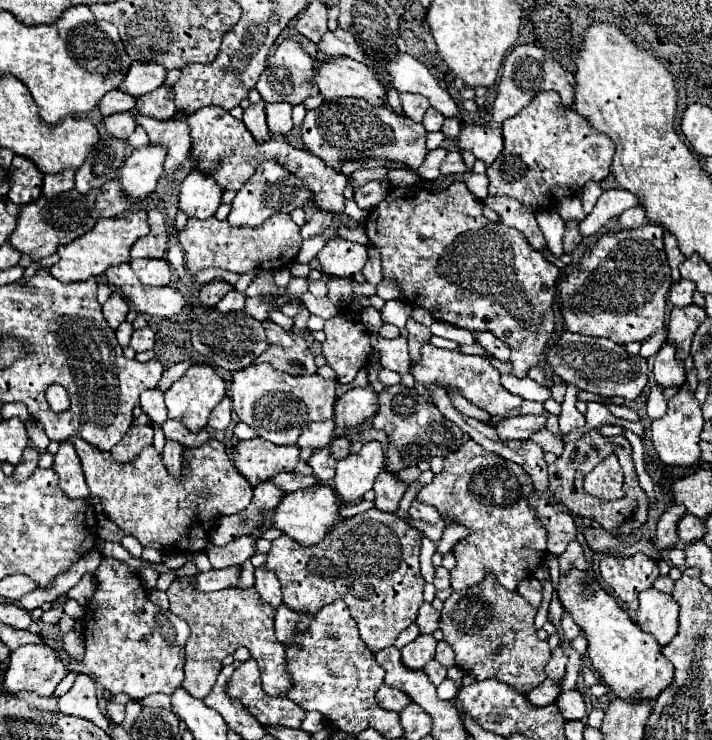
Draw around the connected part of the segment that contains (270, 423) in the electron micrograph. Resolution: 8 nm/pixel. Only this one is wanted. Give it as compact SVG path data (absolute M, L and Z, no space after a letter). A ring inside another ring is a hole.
M250 365L234 373L230 391L234 411L240 421L256 429L258 437L276 445L296 445L302 429L314 421L328 421L334 411L334 381L326 381L320 375L292 377L282 371L274 371L270 365Z

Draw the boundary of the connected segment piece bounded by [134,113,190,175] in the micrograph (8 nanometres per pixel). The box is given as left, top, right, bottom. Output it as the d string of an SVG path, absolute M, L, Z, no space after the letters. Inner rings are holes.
M134 113L134 119L138 125L142 125L146 129L150 143L162 145L168 149L164 173L172 175L190 151L190 131L186 131L186 123L178 123L178 119L156 121L150 117L142 117L138 113Z

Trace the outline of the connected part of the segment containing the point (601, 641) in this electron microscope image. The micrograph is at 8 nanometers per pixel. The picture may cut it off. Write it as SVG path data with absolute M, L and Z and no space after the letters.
M580 569L570 571L570 575L560 577L558 595L564 609L572 613L578 627L586 633L588 657L616 697L626 701L654 701L672 685L674 667L664 659L658 641L650 633L642 633L642 629L628 617L626 611L620 609L614 597L610 597L596 579L588 577Z

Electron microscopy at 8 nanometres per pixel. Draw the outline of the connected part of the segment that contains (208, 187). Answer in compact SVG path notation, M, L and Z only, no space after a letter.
M194 171L182 181L178 211L186 213L186 217L208 219L220 207L220 199L222 189L214 187L214 179L206 179Z

